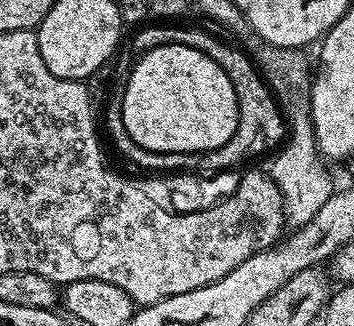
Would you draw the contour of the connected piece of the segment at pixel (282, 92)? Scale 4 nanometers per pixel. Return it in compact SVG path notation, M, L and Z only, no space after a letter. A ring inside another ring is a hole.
M250 37L252 48L249 48L263 79L271 86L289 125L289 135L285 143L274 153L275 161L269 167L271 181L283 195L283 215L292 229L298 230L309 222L325 202L329 202L337 184L331 181L327 173L325 157L319 153L319 143L315 140L315 131L311 121L311 82L313 68L307 65L304 53L297 48L278 48L264 44L261 37Z

